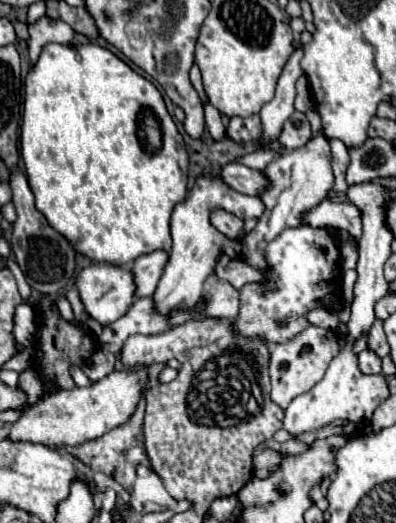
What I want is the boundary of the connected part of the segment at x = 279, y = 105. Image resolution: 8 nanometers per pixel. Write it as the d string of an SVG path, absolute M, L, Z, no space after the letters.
M302 47L294 49L294 53L290 55L290 59L278 79L274 99L268 101L260 111L262 127L264 127L264 133L262 133L264 141L272 141L274 137L278 137L284 121L294 113L296 81L298 81L298 77L304 75L304 71L300 67L300 59L302 59Z

